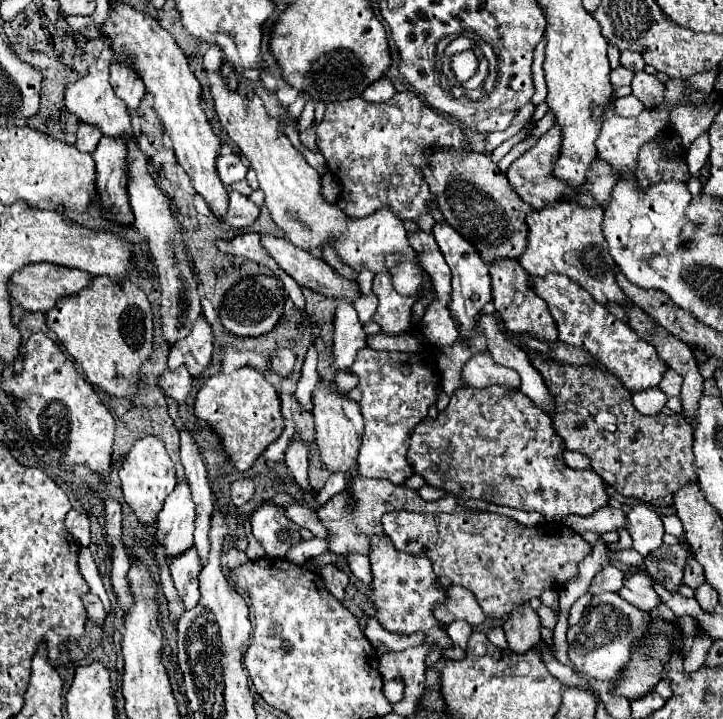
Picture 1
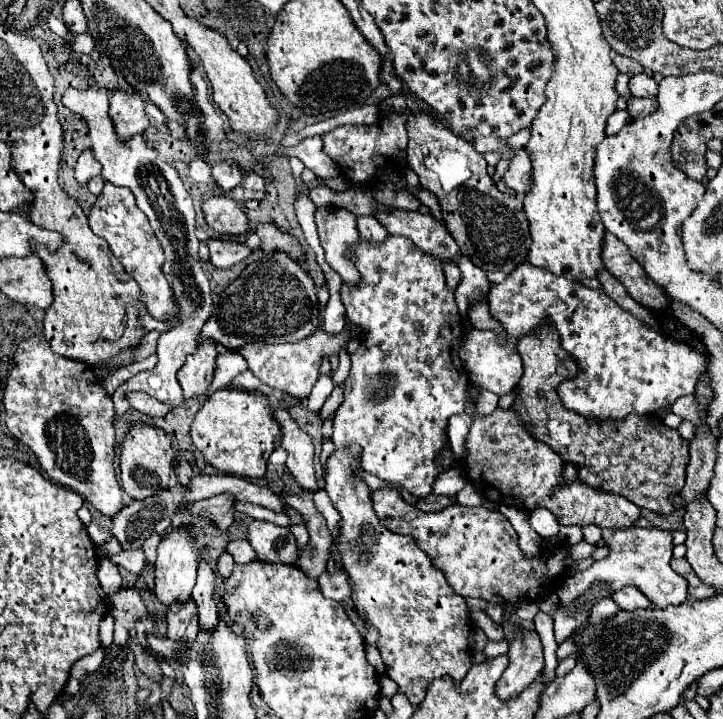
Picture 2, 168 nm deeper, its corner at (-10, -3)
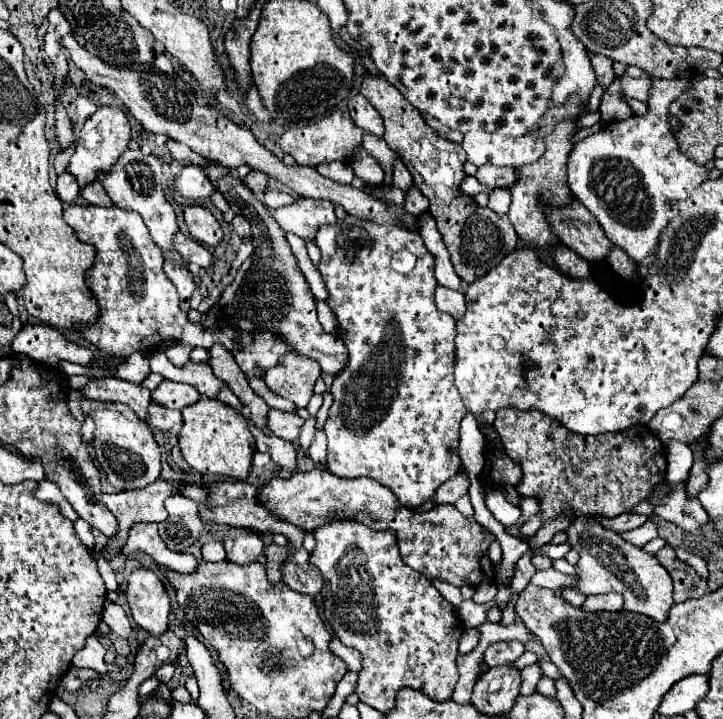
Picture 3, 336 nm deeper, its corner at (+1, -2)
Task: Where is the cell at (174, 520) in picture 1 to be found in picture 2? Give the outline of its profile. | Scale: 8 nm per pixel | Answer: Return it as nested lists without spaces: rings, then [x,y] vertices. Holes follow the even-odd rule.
[[[173,529],[171,533],[163,535],[159,549],[157,549],[157,561],[155,561],[155,581],[153,581],[153,595],[163,603],[163,605],[173,605],[173,603],[183,603],[191,595],[191,589],[195,585],[197,577],[197,557],[199,551],[195,549],[193,535],[189,535],[187,529]]]

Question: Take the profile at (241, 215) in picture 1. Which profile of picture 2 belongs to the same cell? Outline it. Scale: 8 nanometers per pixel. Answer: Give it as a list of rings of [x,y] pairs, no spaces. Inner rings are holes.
[[[213,197],[203,201],[205,223],[221,235],[243,235],[247,233],[247,217],[239,205],[229,197]]]

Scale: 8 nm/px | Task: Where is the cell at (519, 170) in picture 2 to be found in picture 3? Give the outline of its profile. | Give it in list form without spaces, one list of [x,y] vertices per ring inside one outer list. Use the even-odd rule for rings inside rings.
[[[480,166],[476,172],[480,184],[488,188],[508,188],[516,182],[516,170],[512,166]]]

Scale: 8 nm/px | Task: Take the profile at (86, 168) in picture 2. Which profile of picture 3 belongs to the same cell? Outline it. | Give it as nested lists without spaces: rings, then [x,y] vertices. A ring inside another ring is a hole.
[[[68,170],[58,176],[56,194],[58,194],[58,198],[62,198],[62,202],[72,202],[80,194],[80,184]]]

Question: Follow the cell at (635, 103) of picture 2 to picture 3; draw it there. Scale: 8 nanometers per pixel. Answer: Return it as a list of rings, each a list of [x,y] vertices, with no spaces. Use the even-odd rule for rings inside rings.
[[[618,78],[608,86],[608,92],[604,94],[602,104],[600,104],[600,112],[602,112],[602,120],[604,122],[624,120],[624,118],[634,114],[632,108],[622,100],[622,90],[620,90]]]

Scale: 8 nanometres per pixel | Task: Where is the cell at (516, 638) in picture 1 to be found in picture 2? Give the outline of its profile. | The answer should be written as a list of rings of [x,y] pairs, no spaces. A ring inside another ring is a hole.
[[[527,631],[517,635],[509,647],[509,667],[503,671],[497,681],[495,695],[501,701],[517,697],[523,689],[527,689],[543,669],[543,645],[537,633]]]

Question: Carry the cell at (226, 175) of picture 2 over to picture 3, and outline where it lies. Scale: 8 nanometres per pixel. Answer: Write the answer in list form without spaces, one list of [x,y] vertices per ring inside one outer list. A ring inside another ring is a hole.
[[[186,166],[176,178],[176,192],[188,200],[206,200],[214,188],[206,170],[200,166]]]

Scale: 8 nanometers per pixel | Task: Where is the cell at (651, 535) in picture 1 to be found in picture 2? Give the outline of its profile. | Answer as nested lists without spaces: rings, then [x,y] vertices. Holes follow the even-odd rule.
[[[631,527],[631,529],[603,529],[603,541],[609,547],[609,555],[601,561],[595,561],[589,569],[581,571],[581,573],[569,573],[565,583],[559,587],[559,609],[553,615],[553,631],[555,631],[555,641],[557,645],[561,645],[571,633],[573,629],[577,629],[585,619],[589,609],[581,607],[575,609],[573,603],[577,603],[581,597],[585,597],[591,587],[595,583],[601,583],[609,595],[633,585],[637,587],[643,595],[647,595],[647,599],[651,601],[653,607],[667,607],[669,603],[685,603],[687,601],[687,581],[677,575],[671,565],[671,551],[673,551],[673,539],[669,531],[663,529],[641,529],[641,527]]]

